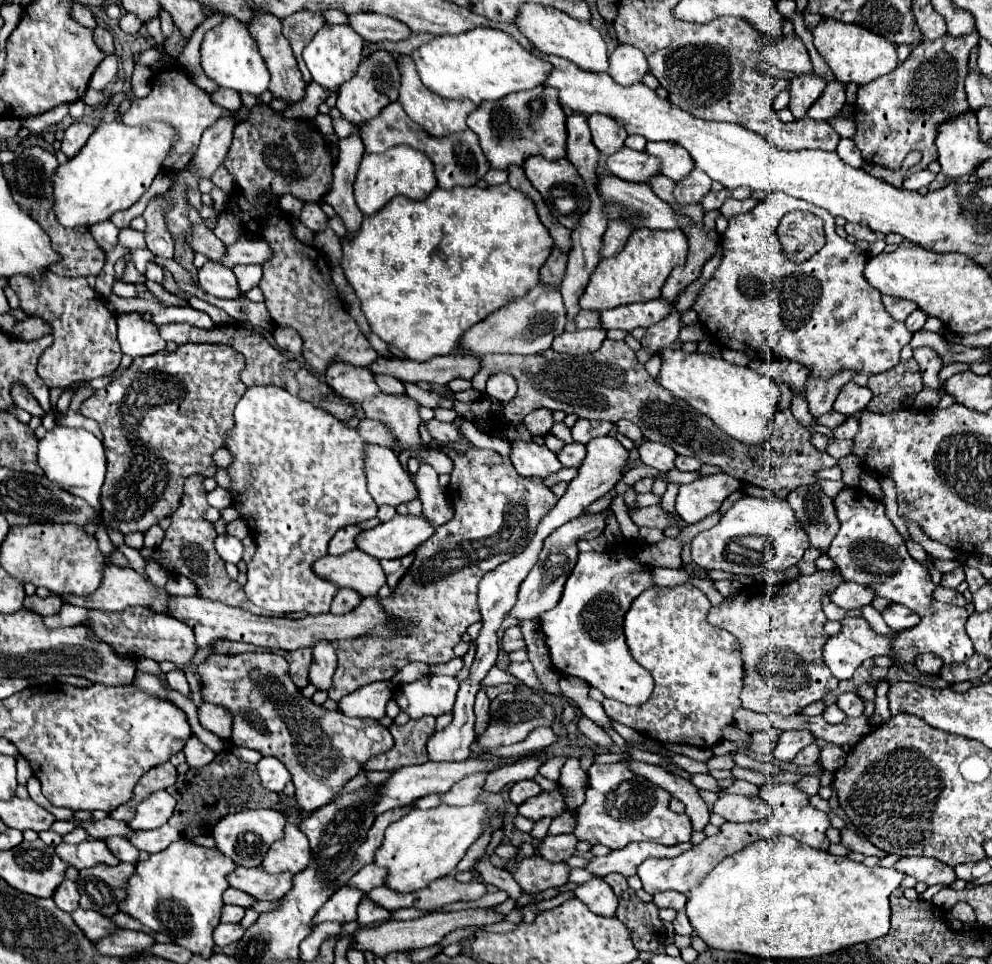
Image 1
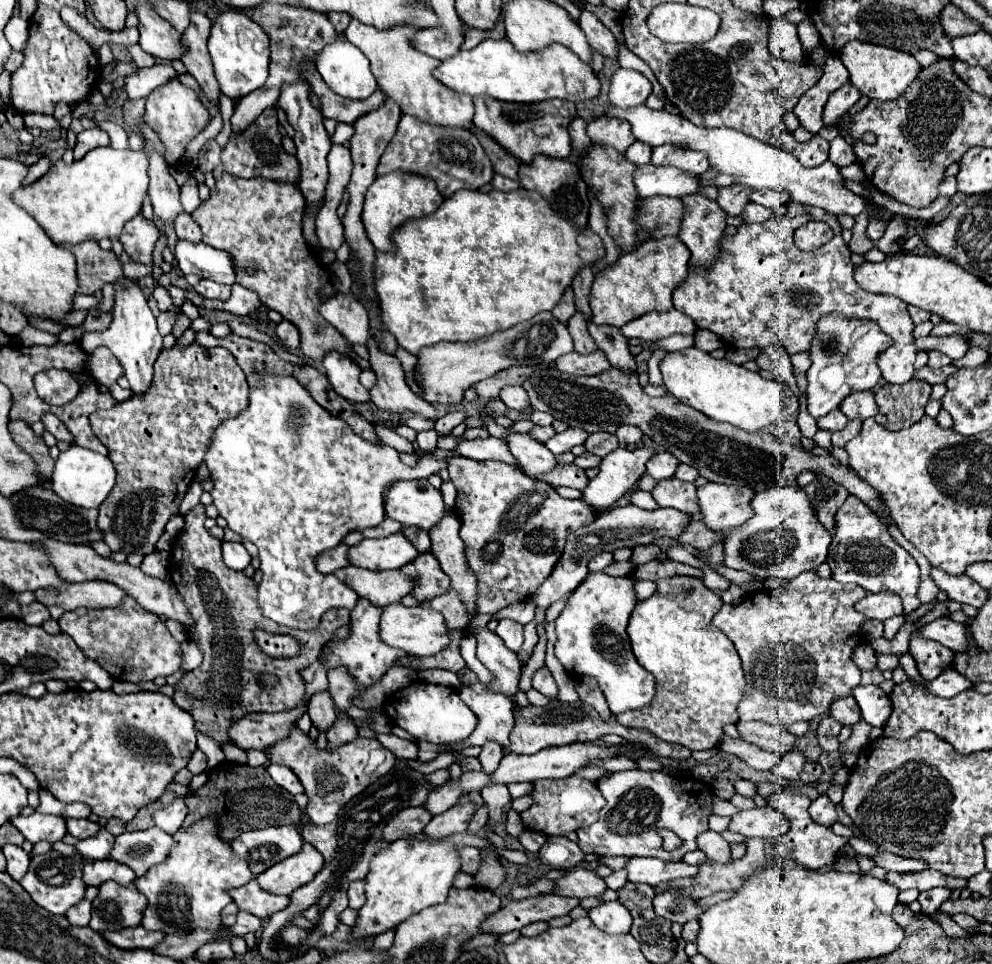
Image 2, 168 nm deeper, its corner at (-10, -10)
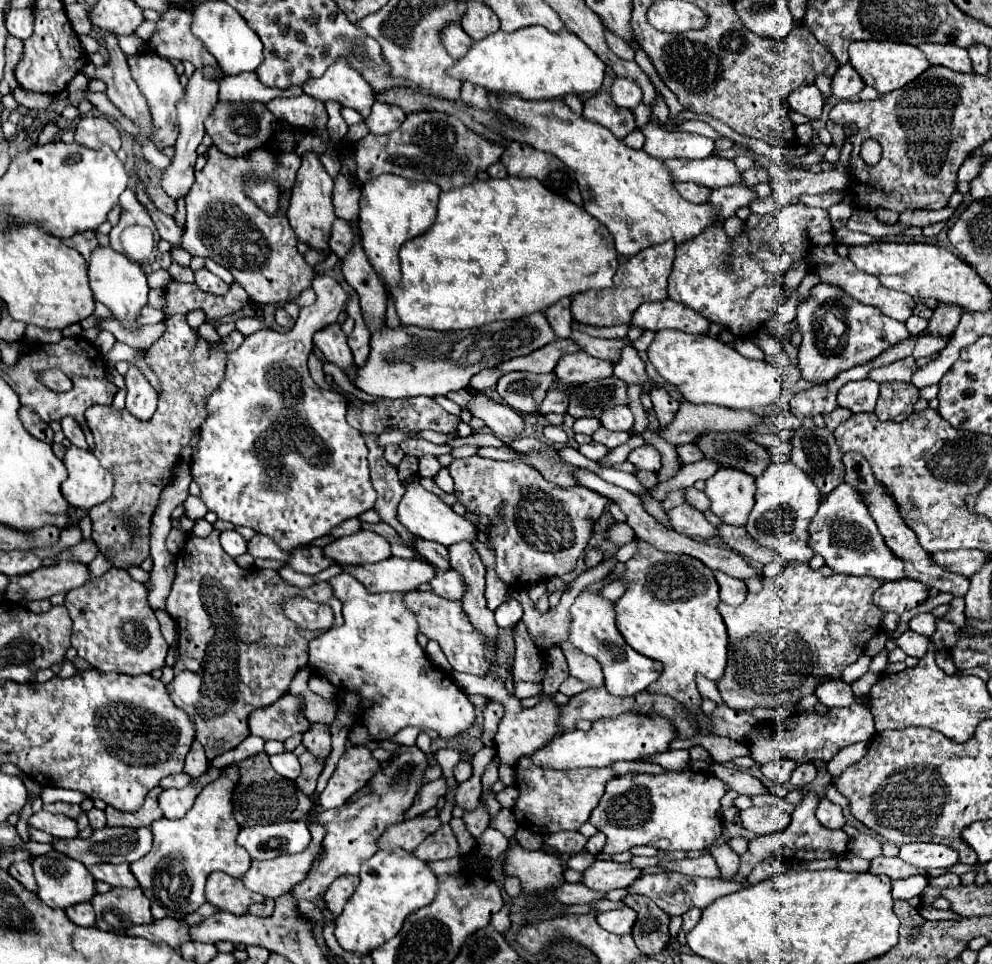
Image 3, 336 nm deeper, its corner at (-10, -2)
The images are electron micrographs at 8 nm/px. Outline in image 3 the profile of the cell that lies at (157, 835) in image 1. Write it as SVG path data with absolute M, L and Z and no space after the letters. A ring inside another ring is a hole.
M102 828L92 832L90 838L54 838L52 848L56 852L66 854L72 860L82 862L84 866L94 866L100 862L110 862L110 864L122 864L122 862L134 862L138 858L142 858L144 854L148 854L148 848L152 846L152 832L150 828Z

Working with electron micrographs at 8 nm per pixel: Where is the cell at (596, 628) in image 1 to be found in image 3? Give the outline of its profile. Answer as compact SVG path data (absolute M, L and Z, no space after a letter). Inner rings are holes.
M580 592L580 596L574 600L572 608L572 630L568 640L580 648L584 654L594 656L602 670L604 670L604 678L606 678L606 690L614 696L630 696L630 694L638 694L642 690L646 690L660 674L662 674L662 666L658 660L652 660L648 656L642 656L640 652L636 652L634 648L630 648L626 644L626 640L622 638L622 634L616 628L614 622L614 610L612 610L612 602L598 596L598 592Z

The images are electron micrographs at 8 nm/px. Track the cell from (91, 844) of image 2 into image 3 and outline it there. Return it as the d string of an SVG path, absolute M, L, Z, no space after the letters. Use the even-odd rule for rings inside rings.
M92 808L92 810L90 810L90 812L86 812L86 814L88 814L88 820L90 820L92 830L98 830L98 828L104 828L104 826L106 826L106 816L104 816L104 812L102 812L102 810Z

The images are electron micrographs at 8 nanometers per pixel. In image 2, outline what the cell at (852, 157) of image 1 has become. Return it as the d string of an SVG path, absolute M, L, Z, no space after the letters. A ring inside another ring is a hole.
M842 136L832 140L832 144L830 144L830 160L834 164L838 164L838 166L848 166L848 164L856 162L856 154L854 154L852 146Z

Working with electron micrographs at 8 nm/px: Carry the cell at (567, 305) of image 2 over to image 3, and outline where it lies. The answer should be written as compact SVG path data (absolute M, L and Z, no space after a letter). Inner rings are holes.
M562 298L560 302L556 302L548 310L544 310L544 316L548 318L550 328L554 330L554 334L558 338L570 338L572 336L572 330L570 330L570 322L572 322L570 298Z

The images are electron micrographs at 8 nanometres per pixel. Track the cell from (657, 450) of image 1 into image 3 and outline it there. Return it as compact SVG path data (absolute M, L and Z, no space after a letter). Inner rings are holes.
M644 444L644 446L636 448L636 450L632 450L628 460L640 470L650 470L650 472L660 470L660 452L650 444Z

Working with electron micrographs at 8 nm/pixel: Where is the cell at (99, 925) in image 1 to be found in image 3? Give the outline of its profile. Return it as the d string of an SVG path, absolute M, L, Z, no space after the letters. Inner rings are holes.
M162 918L148 926L132 926L128 930L128 936L140 936L150 942L164 942L170 948L180 948L184 942L192 940L190 928L174 918Z

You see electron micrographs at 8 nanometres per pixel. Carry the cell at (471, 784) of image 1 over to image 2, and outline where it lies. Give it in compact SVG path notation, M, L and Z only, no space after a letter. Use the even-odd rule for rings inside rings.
M470 800L466 804L456 804L450 810L434 816L424 828L424 834L430 838L444 838L456 832L466 832L468 824L476 812L476 804Z

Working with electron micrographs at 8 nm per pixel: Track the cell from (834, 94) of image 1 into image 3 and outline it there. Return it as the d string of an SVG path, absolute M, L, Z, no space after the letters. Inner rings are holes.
M850 64L840 66L832 78L832 96L836 98L844 98L844 100L854 98L862 88L864 88L864 82Z

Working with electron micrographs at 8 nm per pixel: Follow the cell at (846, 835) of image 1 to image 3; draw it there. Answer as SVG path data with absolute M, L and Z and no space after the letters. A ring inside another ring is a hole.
M908 844L900 848L900 858L920 870L950 868L958 862L958 850L942 844Z

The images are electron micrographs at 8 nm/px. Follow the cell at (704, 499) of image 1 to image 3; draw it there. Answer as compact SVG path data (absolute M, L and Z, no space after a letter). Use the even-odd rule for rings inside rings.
M720 468L706 480L704 494L712 502L712 512L732 526L744 526L754 506L756 478L736 468Z

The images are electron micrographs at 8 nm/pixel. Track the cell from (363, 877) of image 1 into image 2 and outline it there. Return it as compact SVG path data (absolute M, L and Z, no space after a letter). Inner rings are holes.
M356 880L352 882L352 886L348 888L348 898L350 898L350 906L352 908L362 908L366 904L366 894L364 894L364 880Z

